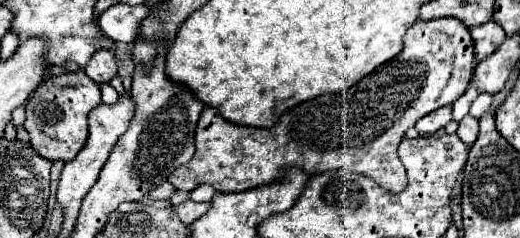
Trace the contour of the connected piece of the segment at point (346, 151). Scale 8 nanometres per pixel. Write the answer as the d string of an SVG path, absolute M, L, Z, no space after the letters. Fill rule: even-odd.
M417 20L407 30L399 56L345 92L295 106L271 130L229 124L215 108L205 108L197 124L197 152L189 164L169 176L169 182L185 192L205 182L217 192L243 192L275 182L283 168L297 164L311 176L347 168L377 180L389 192L401 192L407 176L397 156L399 142L421 116L453 104L467 90L473 68L473 40L461 20Z

